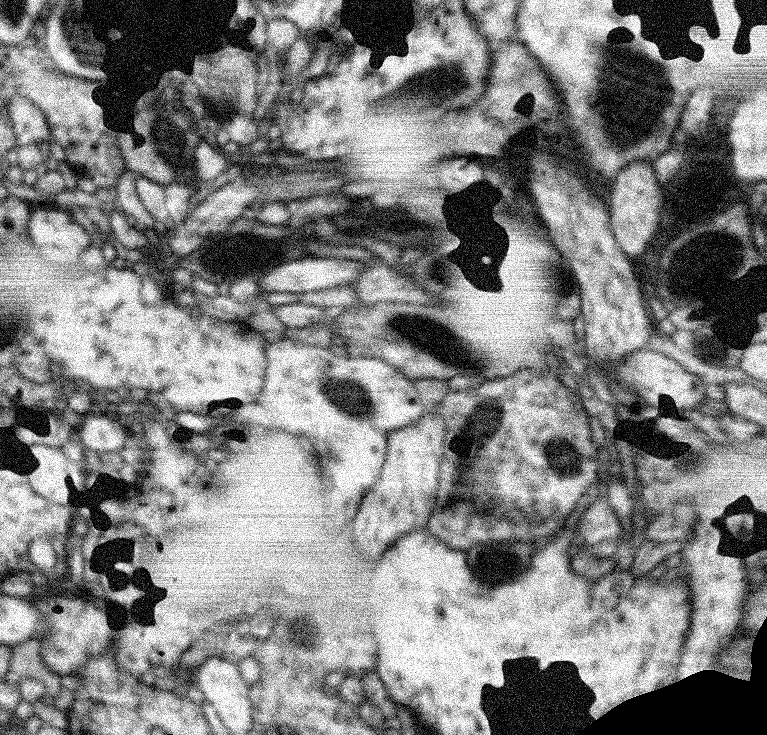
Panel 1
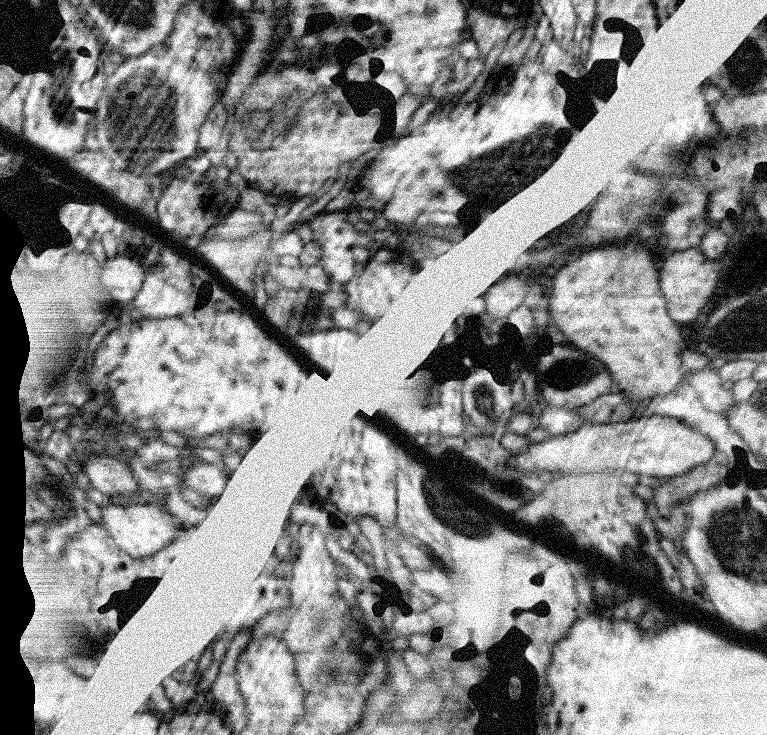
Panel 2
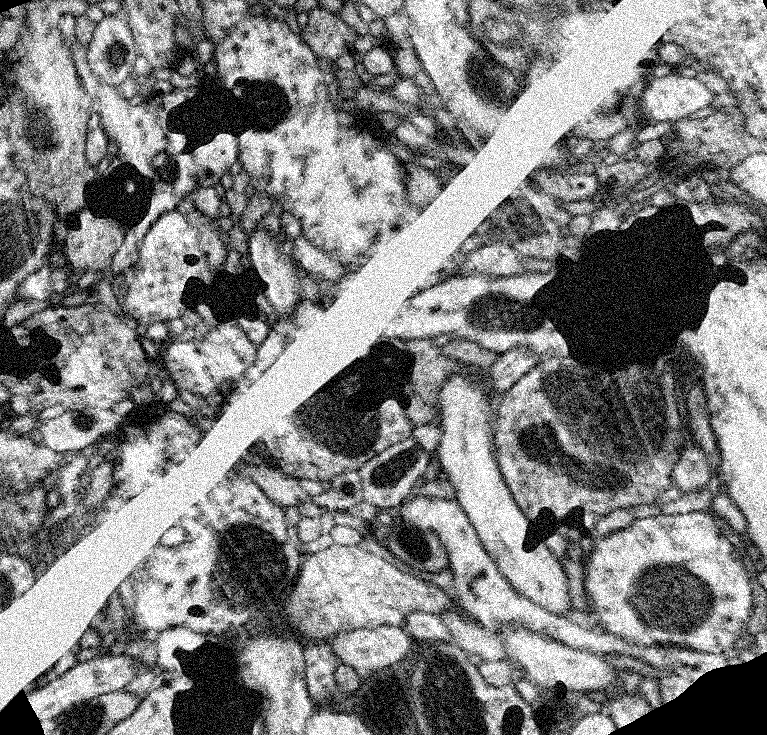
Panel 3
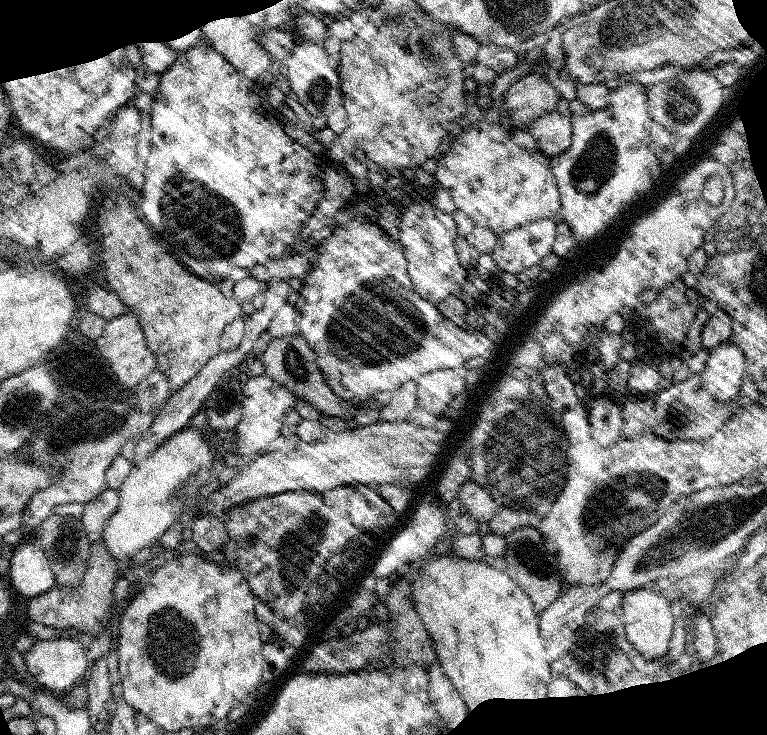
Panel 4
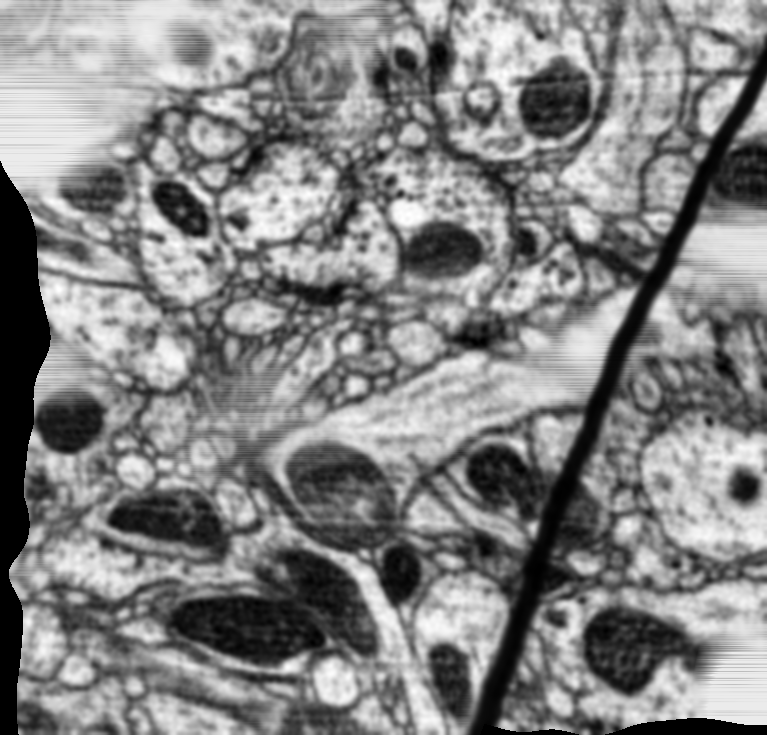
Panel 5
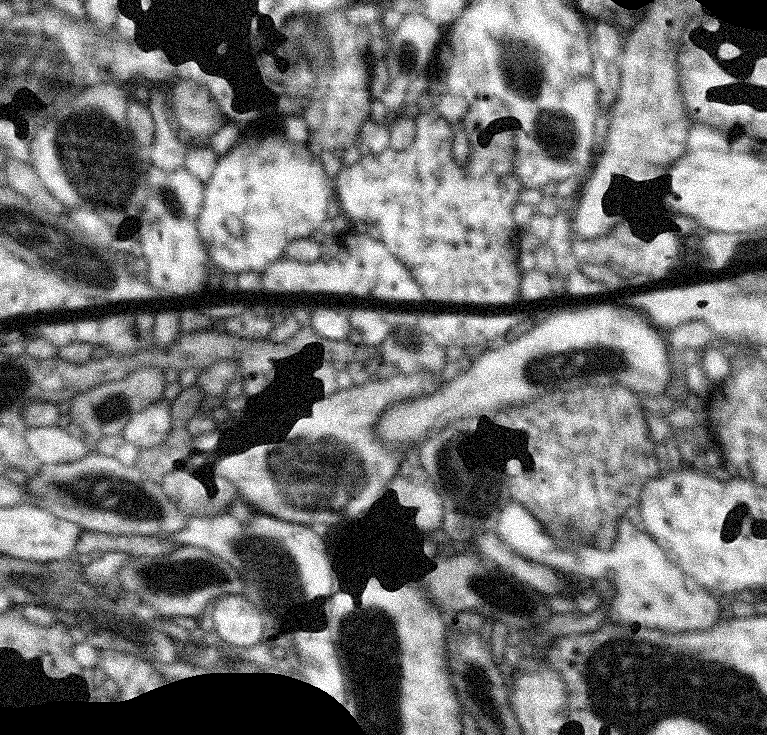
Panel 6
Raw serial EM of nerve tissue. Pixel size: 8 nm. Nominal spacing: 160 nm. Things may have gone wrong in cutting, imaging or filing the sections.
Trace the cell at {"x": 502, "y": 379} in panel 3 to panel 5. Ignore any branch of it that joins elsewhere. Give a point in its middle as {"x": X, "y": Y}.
{"x": 500, "y": 476}

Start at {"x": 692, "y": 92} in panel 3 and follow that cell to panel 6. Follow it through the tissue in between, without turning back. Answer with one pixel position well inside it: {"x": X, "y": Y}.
{"x": 238, "y": 624}

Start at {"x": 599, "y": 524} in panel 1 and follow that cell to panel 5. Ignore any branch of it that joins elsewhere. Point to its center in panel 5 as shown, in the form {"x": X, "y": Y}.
{"x": 587, "y": 565}

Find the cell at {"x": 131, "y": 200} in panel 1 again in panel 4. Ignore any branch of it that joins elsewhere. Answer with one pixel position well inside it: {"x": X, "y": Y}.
{"x": 552, "y": 133}

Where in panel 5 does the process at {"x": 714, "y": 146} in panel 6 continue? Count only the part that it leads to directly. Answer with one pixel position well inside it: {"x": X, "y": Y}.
{"x": 711, "y": 55}

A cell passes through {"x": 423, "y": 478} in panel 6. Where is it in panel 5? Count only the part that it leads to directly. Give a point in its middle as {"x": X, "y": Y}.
{"x": 429, "y": 516}

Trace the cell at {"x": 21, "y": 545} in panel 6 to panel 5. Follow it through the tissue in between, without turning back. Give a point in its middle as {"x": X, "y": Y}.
{"x": 348, "y": 597}

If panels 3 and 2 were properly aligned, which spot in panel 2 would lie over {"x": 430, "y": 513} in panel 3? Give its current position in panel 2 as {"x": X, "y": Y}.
{"x": 549, "y": 406}

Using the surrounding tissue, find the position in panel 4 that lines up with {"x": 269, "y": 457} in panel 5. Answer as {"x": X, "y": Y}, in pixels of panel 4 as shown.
{"x": 567, "y": 400}

